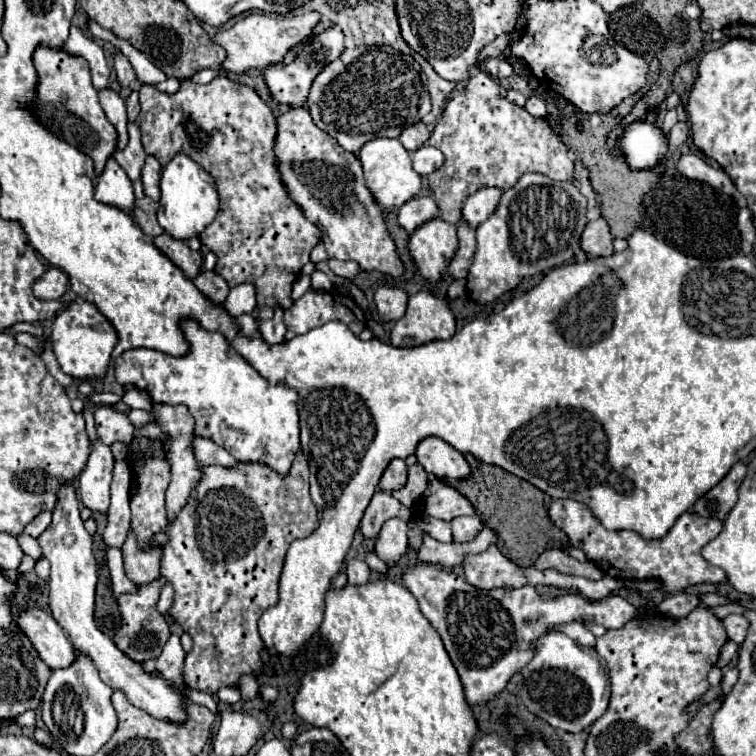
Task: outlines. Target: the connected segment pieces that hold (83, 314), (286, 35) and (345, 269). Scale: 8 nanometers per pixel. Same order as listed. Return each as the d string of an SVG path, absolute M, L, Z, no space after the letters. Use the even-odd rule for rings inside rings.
M89 301L69 303L67 309L63 309L55 317L49 339L51 339L51 347L53 347L53 353L57 357L61 371L71 375L77 381L103 379L111 363L111 353L115 345L119 343L119 335L115 327L111 327L109 319L103 317L103 313Z
M253 13L243 19L239 19L231 29L219 31L213 41L219 43L227 51L227 59L223 61L225 71L243 73L251 67L263 71L271 63L283 61L285 53L301 43L305 37L311 35L313 27L319 23L319 13L303 13L303 15L285 15L285 17L273 17L267 13Z
M329 259L329 267L333 269L335 275L345 277L345 279L353 279L359 273L359 265L355 261L337 261L337 259Z

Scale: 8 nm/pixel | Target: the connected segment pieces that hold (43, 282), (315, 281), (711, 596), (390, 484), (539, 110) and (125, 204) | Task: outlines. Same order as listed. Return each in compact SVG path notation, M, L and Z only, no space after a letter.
M47 269L33 285L33 293L39 299L59 299L69 287L69 277L63 269Z
M315 271L311 277L313 277L311 279L313 289L317 289L317 291L331 291L333 289L333 283L327 279L327 275L323 271Z
M705 593L705 595L701 595L701 601L703 601L703 605L707 605L707 607L715 607L715 605L733 603L729 597L723 597L723 595L717 595L717 593Z
M393 459L379 481L379 489L391 493L391 491L397 491L399 487L403 487L407 483L407 469L409 467L405 465L403 459Z
M531 95L527 97L527 103L525 103L525 109L533 115L533 117L545 117L547 111L545 111L545 101L537 95Z
M115 157L107 159L107 165L103 173L97 177L97 187L95 187L95 199L121 207L123 211L133 209L135 205L135 195L131 181L123 167L115 161Z

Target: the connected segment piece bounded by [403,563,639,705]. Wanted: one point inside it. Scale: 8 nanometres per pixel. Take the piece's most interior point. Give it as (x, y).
(488, 637)

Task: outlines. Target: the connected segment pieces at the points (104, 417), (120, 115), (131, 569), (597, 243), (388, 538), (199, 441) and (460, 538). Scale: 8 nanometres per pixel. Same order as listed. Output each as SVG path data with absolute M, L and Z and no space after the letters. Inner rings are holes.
M107 405L95 407L95 427L99 433L99 439L107 445L115 441L129 443L133 439L133 425L127 419L125 413L119 413Z
M103 89L99 91L99 99L101 99L101 107L107 115L107 119L113 123L113 127L117 129L117 149L123 149L129 141L127 135L127 111L125 111L125 101L121 99L119 93L111 91L111 89Z
M129 529L127 539L123 543L123 561L125 561L125 573L133 583L149 583L155 577L159 577L161 555L151 555L139 549L133 529Z
M605 219L589 221L583 235L581 235L581 247L589 255L613 255L613 235L609 231L609 225Z
M389 519L383 523L377 541L375 541L375 553L389 565L395 567L401 557L407 553L407 523L401 519Z
M197 437L193 441L193 449L195 449L197 461L201 465L221 465L221 467L231 469L231 467L235 467L239 463L229 451L225 451L223 447L219 447L217 443L213 443L211 439Z
M465 515L465 517L451 519L451 527L453 527L453 541L465 543L477 535L477 531L483 527L483 523L481 523L479 515Z

